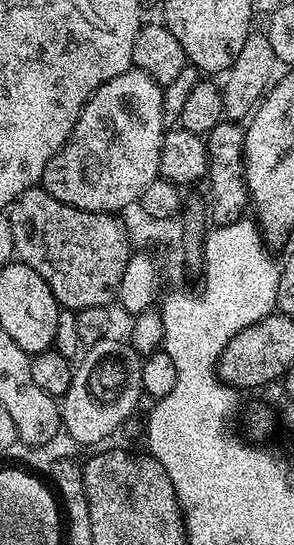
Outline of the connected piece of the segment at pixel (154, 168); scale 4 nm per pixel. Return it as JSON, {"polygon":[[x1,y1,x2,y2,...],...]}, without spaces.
{"polygon":[[129,70,118,74,118,78,110,78,96,91,90,99,84,103,84,109,80,111,78,122,74,126,74,130,70,134,70,138,64,143,64,147,60,149,58,154,54,154,54,158,50,158,50,162,44,171,42,187,44,191,49,192,54,198,58,198,58,202,66,202,66,206,74,206,78,210,86,210,87,212,106,212,109,214,120,214,123,208,128,208,139,201,140,196,146,190,146,186,150,186,150,182,154,182,160,175,160,151,162,150,162,142,164,141,164,133,166,131,166,121,164,118,164,90,161,85,154,82,154,78,150,78,150,74,139,70]]}

